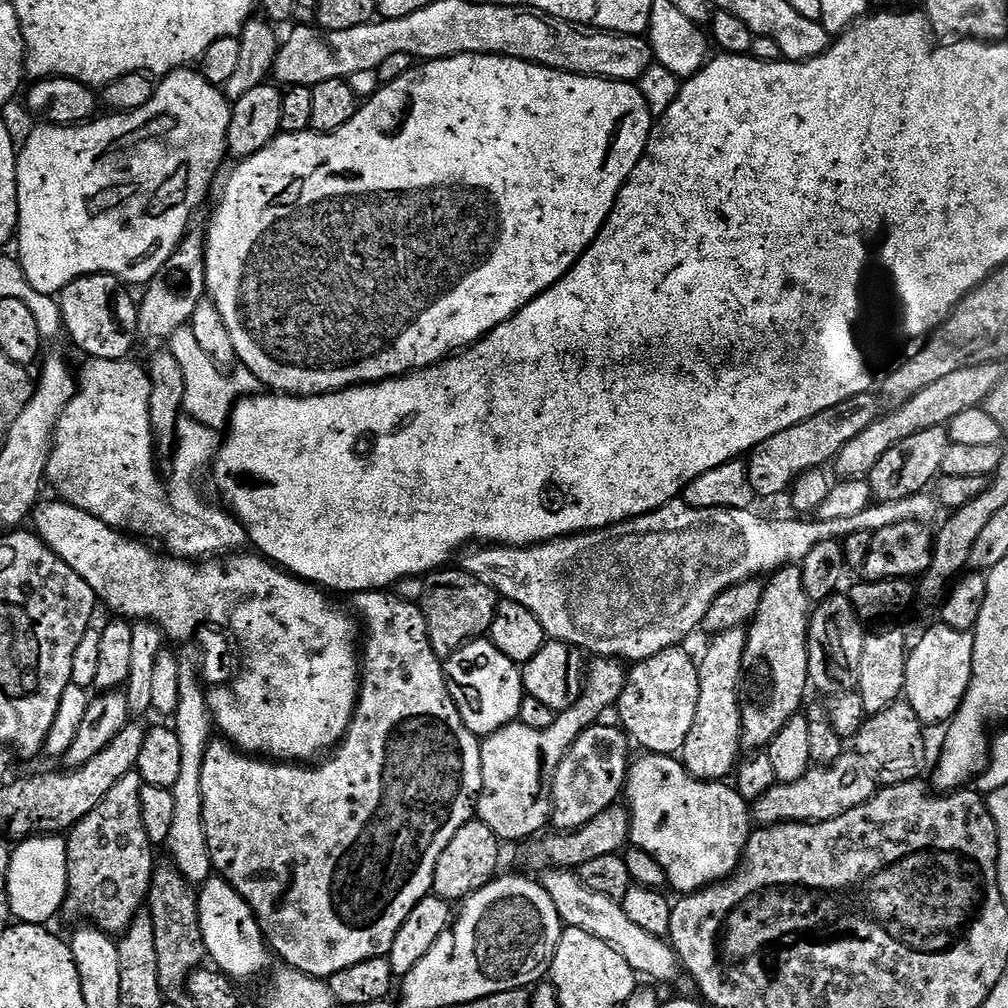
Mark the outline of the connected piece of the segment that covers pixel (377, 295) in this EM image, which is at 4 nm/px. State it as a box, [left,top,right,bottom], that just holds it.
[206,52,654,396]

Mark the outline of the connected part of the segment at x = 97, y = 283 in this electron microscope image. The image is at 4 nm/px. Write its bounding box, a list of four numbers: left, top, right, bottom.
[58,276,140,360]

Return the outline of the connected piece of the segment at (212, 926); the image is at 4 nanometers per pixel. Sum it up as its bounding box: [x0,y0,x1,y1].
[198,879,270,982]

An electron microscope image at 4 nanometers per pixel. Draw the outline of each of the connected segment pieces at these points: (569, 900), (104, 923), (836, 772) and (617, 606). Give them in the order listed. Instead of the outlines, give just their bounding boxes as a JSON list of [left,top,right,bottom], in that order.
[[539,870,678,980],[67,771,154,934],[750,751,878,826],[462,494,938,662]]

